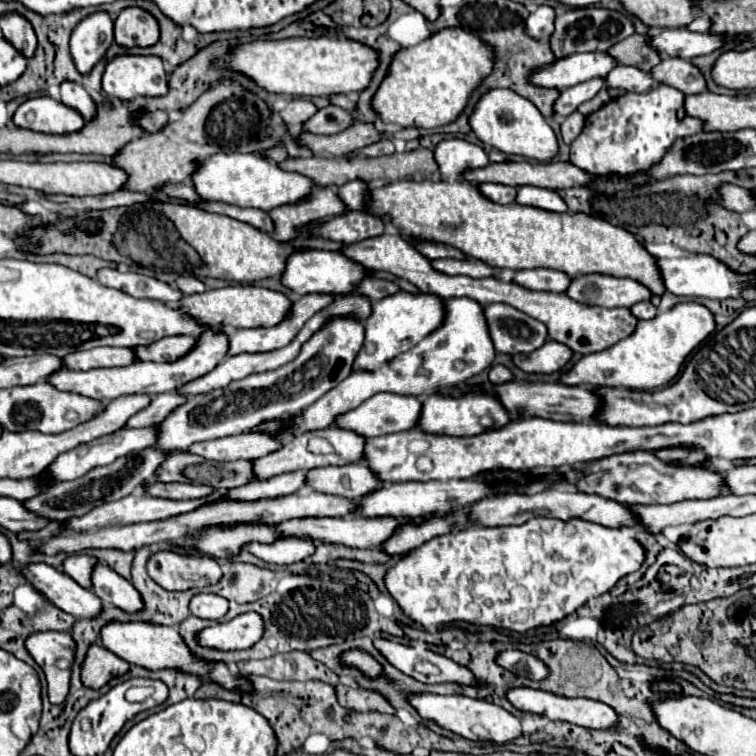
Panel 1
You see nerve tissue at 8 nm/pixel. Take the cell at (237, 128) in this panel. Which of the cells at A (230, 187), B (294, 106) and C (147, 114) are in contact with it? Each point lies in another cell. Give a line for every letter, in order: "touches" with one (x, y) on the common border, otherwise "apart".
A: touches (224, 152)
B: touches (282, 120)
C: touches (157, 131)

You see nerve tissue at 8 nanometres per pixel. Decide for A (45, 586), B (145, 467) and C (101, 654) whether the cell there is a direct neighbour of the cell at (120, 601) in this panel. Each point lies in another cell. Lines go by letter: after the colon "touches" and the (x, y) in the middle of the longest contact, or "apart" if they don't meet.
A: touches (98, 596)
B: apart
C: apart

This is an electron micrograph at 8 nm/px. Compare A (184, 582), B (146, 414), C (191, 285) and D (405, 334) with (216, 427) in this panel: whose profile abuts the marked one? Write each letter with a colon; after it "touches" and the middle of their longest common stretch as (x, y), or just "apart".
A: apart
B: touches (171, 411)
C: apart
D: touches (360, 346)

